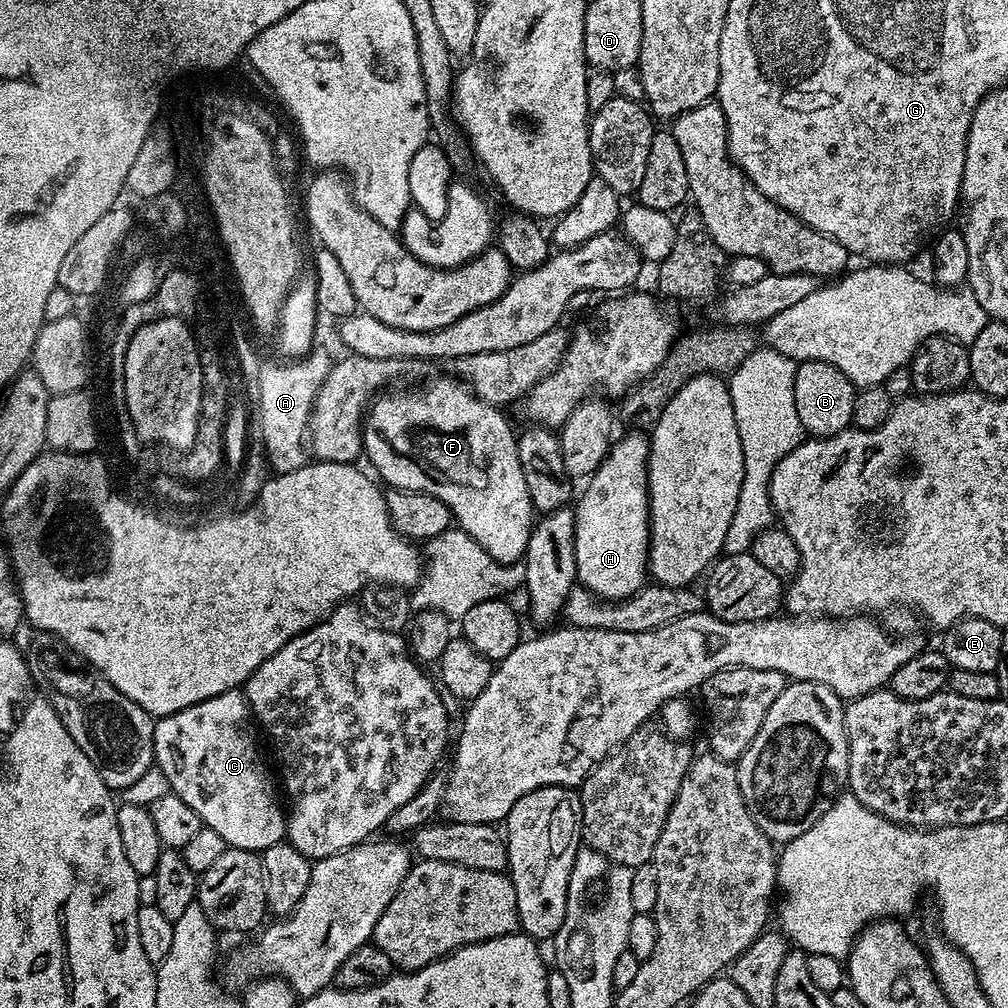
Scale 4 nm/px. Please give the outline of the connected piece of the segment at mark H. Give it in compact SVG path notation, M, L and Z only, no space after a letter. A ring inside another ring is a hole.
M632 430L625 433L624 437L620 437L613 441L612 446L608 450L606 458L600 464L598 470L594 472L589 479L590 484L584 488L584 493L579 496L574 504L576 513L576 521L574 522L574 554L576 555L576 578L579 587L587 588L593 592L600 600L625 600L636 595L641 588L645 587L646 581L649 579L648 571L648 542L650 539L650 529L648 527L648 458L651 452L651 443L645 433L638 430Z

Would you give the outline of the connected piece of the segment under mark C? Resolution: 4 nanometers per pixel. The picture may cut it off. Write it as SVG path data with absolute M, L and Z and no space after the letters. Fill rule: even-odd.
M243 691L223 692L186 710L159 717L155 725L155 767L160 767L170 791L182 798L182 802L186 802L186 806L190 806L194 814L198 814L203 827L222 834L227 847L245 848L257 854L285 839L286 812L281 801L280 804L276 801L277 785L276 788L272 785L272 780L268 777L268 768L256 749L256 740L252 737L254 720Z

